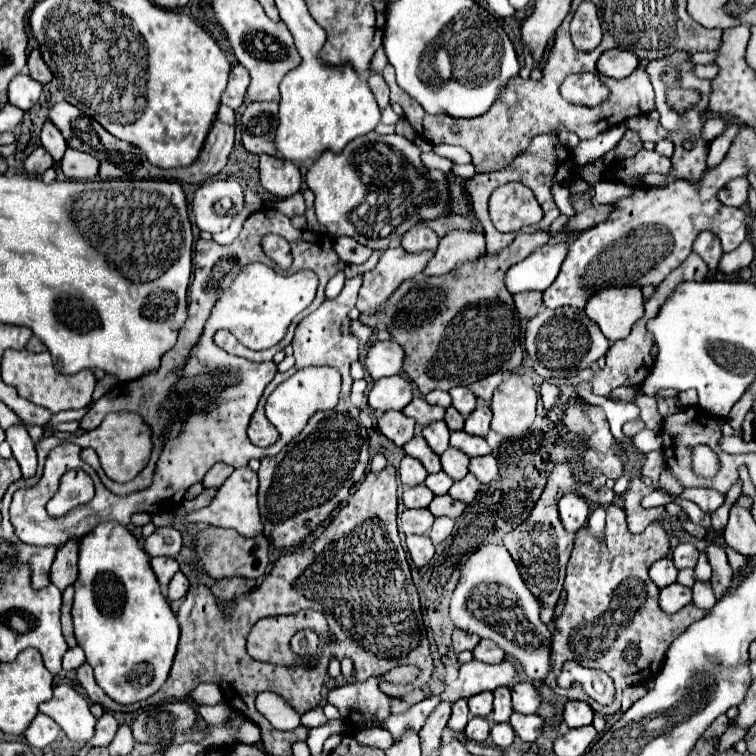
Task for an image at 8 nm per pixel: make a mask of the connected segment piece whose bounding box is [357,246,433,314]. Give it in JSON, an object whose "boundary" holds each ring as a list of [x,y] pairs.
{"boundary":[[[401,246],[387,248],[371,272],[365,272],[363,286],[359,290],[357,310],[363,312],[377,312],[377,308],[401,286],[401,282],[415,278],[423,272],[425,264],[431,260],[431,252],[409,254]]]}

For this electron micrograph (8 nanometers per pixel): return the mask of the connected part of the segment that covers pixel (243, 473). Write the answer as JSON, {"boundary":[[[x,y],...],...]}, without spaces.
{"boundary":[[[247,466],[247,468],[237,468],[227,480],[225,484],[217,490],[217,496],[213,498],[213,502],[197,512],[191,512],[179,516],[174,513],[175,523],[183,524],[205,522],[211,526],[221,526],[221,528],[233,528],[237,532],[241,532],[243,536],[257,536],[261,534],[261,518],[259,518],[259,508],[257,508],[257,474]]]}

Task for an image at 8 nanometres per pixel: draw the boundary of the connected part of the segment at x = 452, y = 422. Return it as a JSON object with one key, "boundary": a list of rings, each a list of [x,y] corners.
{"boundary":[[[449,406],[449,408],[445,410],[445,422],[447,422],[447,426],[449,426],[451,430],[461,430],[465,418],[463,418],[453,406]]]}

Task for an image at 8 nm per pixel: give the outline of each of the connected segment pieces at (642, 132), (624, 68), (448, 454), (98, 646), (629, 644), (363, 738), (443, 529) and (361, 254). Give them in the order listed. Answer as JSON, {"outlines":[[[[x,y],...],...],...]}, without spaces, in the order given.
{"outlines":[[[[639,115],[629,118],[627,122],[627,128],[637,132],[641,136],[641,140],[653,140],[653,142],[659,142],[663,138],[667,138],[667,130],[661,128],[661,124],[657,120],[651,120],[647,115]]],[[[607,50],[601,54],[597,62],[597,70],[609,78],[625,78],[639,68],[639,58],[627,50]]],[[[447,448],[441,454],[441,464],[453,480],[461,480],[469,472],[469,456],[457,448]]],[[[119,522],[93,528],[79,540],[79,576],[73,586],[75,638],[95,670],[97,684],[119,704],[153,696],[171,670],[179,624],[159,592],[149,556],[137,538]]],[[[609,504],[607,506],[607,528],[605,530],[607,530],[607,538],[605,538],[603,544],[593,542],[595,546],[587,546],[589,550],[585,550],[585,546],[583,546],[583,550],[579,550],[579,544],[577,544],[577,550],[571,552],[571,558],[569,558],[569,564],[567,564],[567,576],[565,576],[565,592],[567,592],[565,608],[563,608],[561,616],[555,618],[555,630],[557,632],[553,632],[553,638],[551,638],[551,664],[553,664],[553,668],[549,670],[549,676],[543,680],[543,684],[547,684],[555,694],[569,698],[569,690],[561,690],[555,682],[557,676],[559,676],[561,664],[567,662],[567,660],[575,660],[581,666],[599,668],[613,678],[613,684],[615,684],[615,690],[617,690],[615,702],[611,706],[601,706],[593,698],[589,698],[587,694],[581,694],[579,698],[585,700],[595,712],[615,714],[615,712],[621,710],[623,688],[629,686],[629,684],[645,684],[647,680],[655,678],[661,664],[663,664],[663,658],[665,658],[669,644],[679,634],[683,634],[689,628],[689,624],[693,624],[695,620],[701,620],[707,612],[695,608],[693,604],[687,604],[675,614],[665,614],[657,604],[659,588],[651,582],[647,572],[649,572],[649,568],[655,560],[661,560],[669,552],[669,540],[667,540],[667,532],[663,528],[661,518],[651,522],[645,528],[645,532],[631,534],[627,530],[627,524],[625,524],[623,508],[619,508],[617,504]]],[[[371,728],[371,730],[359,730],[355,734],[357,742],[359,744],[365,744],[365,746],[375,746],[375,748],[381,748],[381,750],[387,750],[391,744],[393,744],[393,738],[391,738],[391,732],[385,730],[385,728]]],[[[435,518],[435,524],[433,524],[433,528],[429,530],[429,538],[433,540],[433,544],[439,544],[439,542],[443,542],[449,534],[451,534],[451,530],[453,530],[453,520],[449,520],[449,518]]],[[[337,238],[335,250],[345,264],[363,264],[371,256],[371,248],[355,242],[353,238]]]]}

